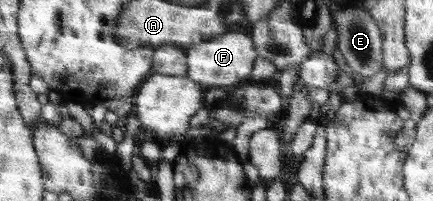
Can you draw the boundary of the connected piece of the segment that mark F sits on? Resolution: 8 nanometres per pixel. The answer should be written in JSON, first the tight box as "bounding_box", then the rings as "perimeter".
{"bounding_box":[186,30,259,88],"perimeter":[[[232,30],[220,37],[213,37],[211,40],[202,42],[200,45],[188,47],[186,54],[188,56],[187,77],[207,88],[245,82],[251,74],[253,62],[259,56],[255,41],[250,35]]]}

